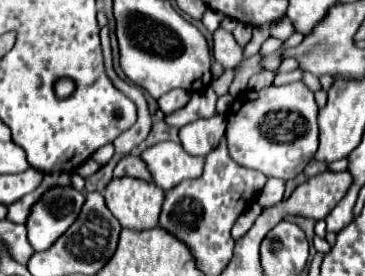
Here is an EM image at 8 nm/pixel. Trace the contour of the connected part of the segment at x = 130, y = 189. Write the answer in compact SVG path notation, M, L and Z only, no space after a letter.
M127 176L113 178L103 192L107 208L121 226L135 230L157 226L163 196L165 192L153 182L133 180Z

